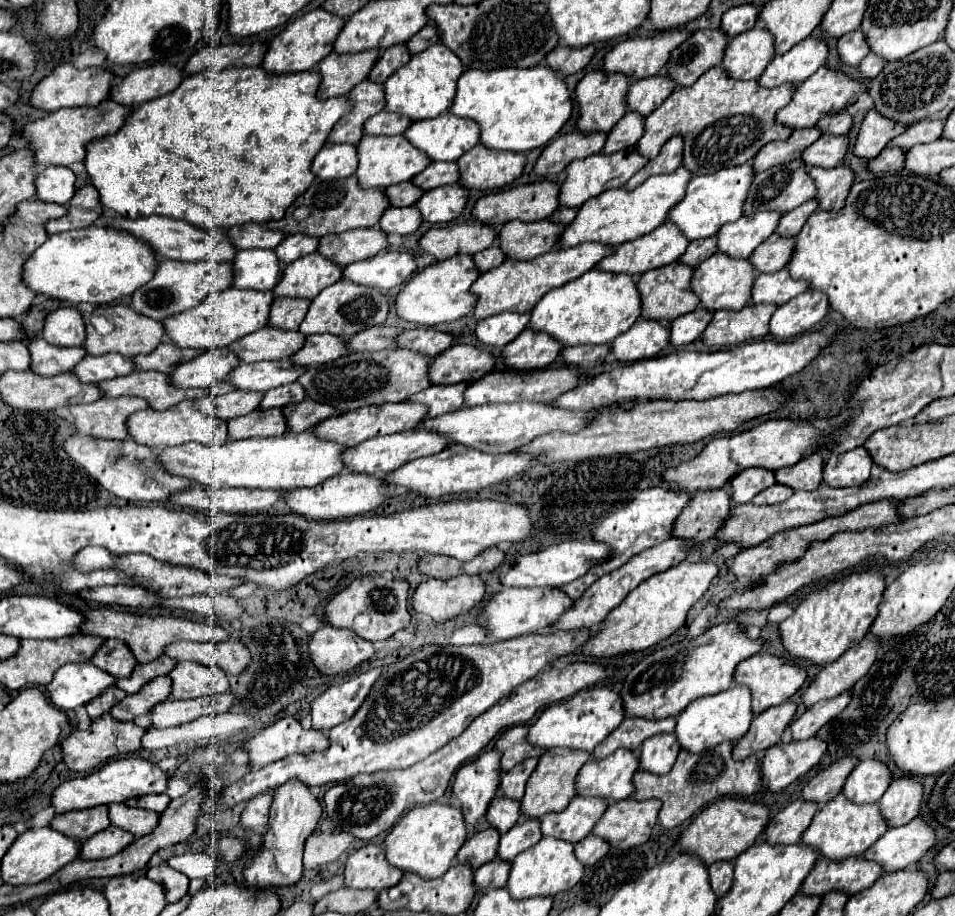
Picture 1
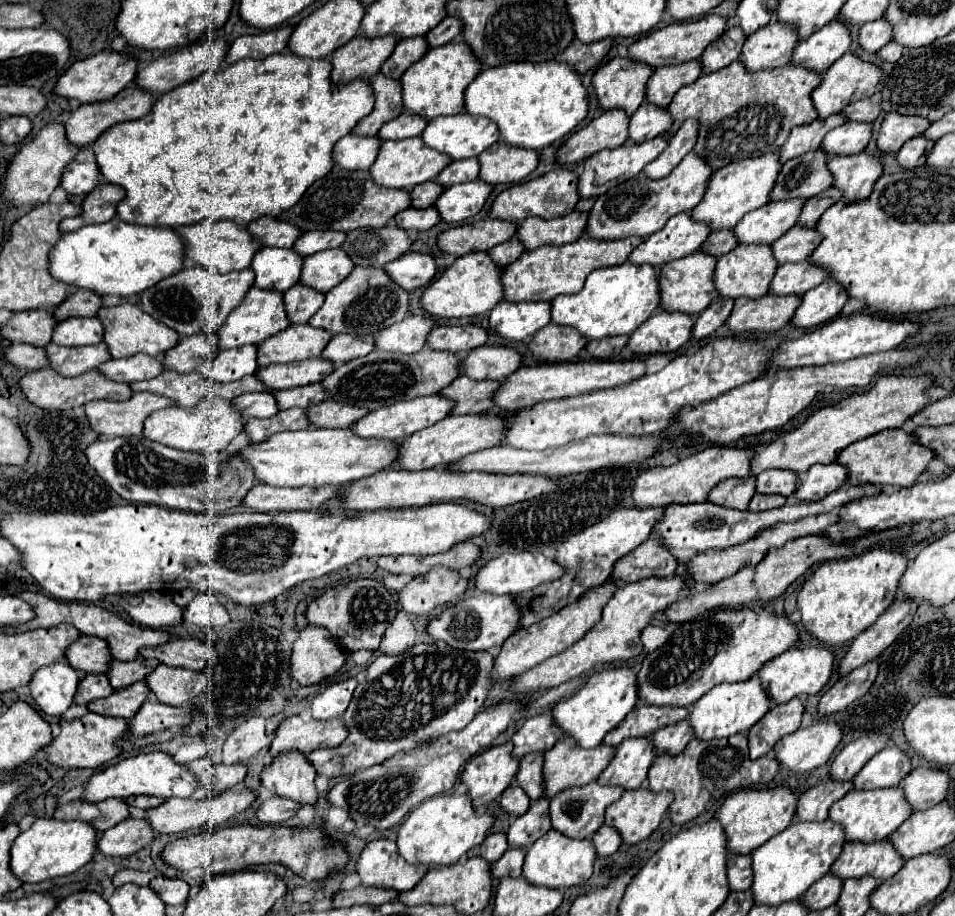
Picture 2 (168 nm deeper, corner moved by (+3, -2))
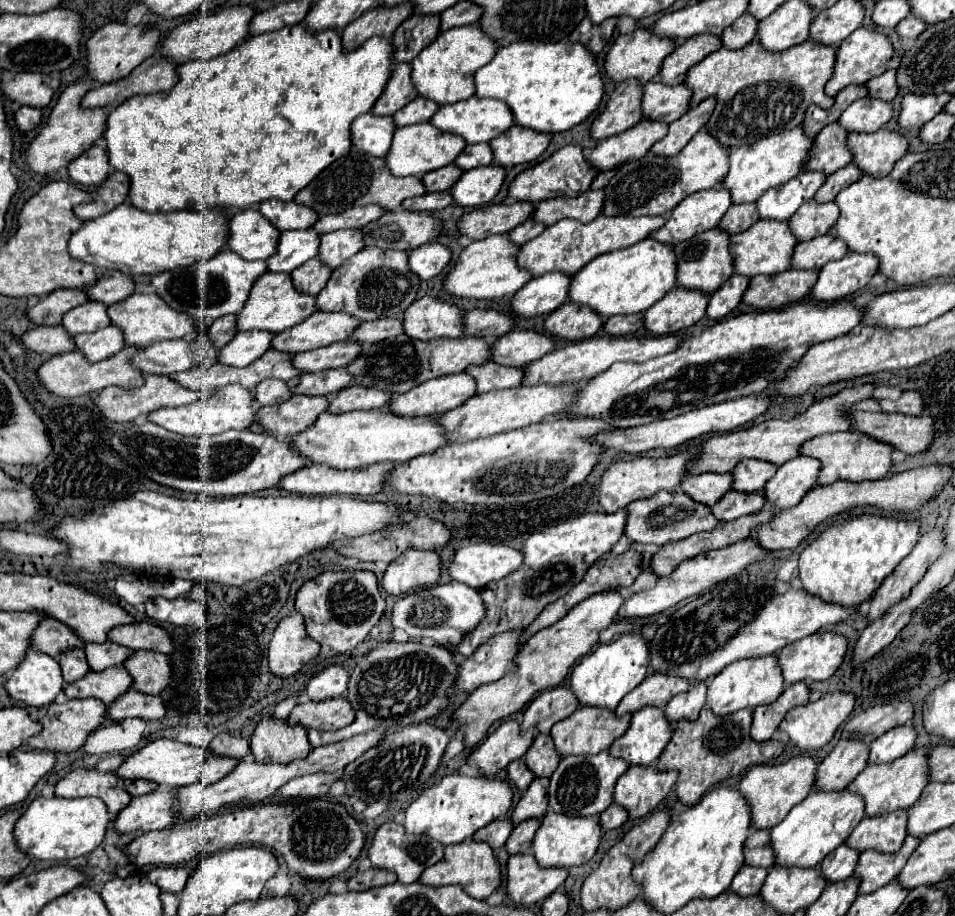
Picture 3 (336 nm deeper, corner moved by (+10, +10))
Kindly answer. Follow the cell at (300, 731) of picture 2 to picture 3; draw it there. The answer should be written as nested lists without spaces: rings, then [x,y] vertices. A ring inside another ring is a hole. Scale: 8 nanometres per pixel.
[[[338,696],[336,700],[308,700],[306,704],[298,704],[288,716],[288,722],[300,722],[316,730],[340,730],[352,724],[354,716],[356,712],[352,712],[352,704],[348,704],[348,698]]]

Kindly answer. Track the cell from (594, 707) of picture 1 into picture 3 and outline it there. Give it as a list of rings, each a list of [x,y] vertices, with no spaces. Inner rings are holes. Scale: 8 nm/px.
[[[630,632],[622,634],[610,644],[600,644],[592,654],[584,656],[582,662],[574,668],[570,678],[570,688],[580,700],[582,706],[598,706],[616,710],[620,700],[634,690],[648,674],[648,644],[642,634]]]

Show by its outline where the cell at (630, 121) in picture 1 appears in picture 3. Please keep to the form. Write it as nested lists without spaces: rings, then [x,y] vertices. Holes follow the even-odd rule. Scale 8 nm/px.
[[[648,82],[644,86],[644,116],[660,122],[674,122],[690,110],[692,90],[684,84],[666,86],[662,82]]]

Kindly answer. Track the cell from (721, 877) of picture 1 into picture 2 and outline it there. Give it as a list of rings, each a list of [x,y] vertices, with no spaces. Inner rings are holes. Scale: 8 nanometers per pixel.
[[[735,856],[727,858],[727,880],[729,890],[749,890],[751,886],[751,856]]]

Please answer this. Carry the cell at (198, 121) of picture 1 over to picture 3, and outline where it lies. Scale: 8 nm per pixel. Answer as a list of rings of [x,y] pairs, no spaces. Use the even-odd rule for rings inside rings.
[[[304,22],[286,26],[276,32],[268,34],[258,34],[252,36],[250,40],[242,42],[238,48],[210,58],[210,60],[192,60],[182,66],[178,66],[178,84],[168,90],[168,92],[158,92],[158,94],[138,94],[116,106],[110,116],[108,116],[108,128],[104,132],[104,140],[108,144],[108,158],[110,166],[114,170],[126,172],[130,176],[130,202],[146,212],[170,212],[170,210],[202,210],[204,206],[208,208],[248,208],[254,202],[264,202],[270,198],[278,200],[294,200],[296,192],[300,188],[306,188],[328,164],[338,160],[340,156],[348,154],[352,148],[352,134],[350,134],[350,124],[354,118],[360,114],[366,114],[372,110],[380,94],[384,92],[384,86],[392,74],[394,62],[388,60],[392,56],[392,44],[388,44],[388,38],[374,36],[366,40],[362,46],[358,46],[352,52],[344,52],[342,38],[338,30],[322,30],[322,32],[310,32]]]

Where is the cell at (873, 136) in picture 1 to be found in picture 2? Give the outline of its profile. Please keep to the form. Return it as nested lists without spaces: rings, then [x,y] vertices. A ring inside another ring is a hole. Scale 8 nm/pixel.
[[[897,112],[885,114],[877,138],[879,152],[895,154],[907,140],[919,136],[929,126],[929,120],[921,116],[901,116]]]

